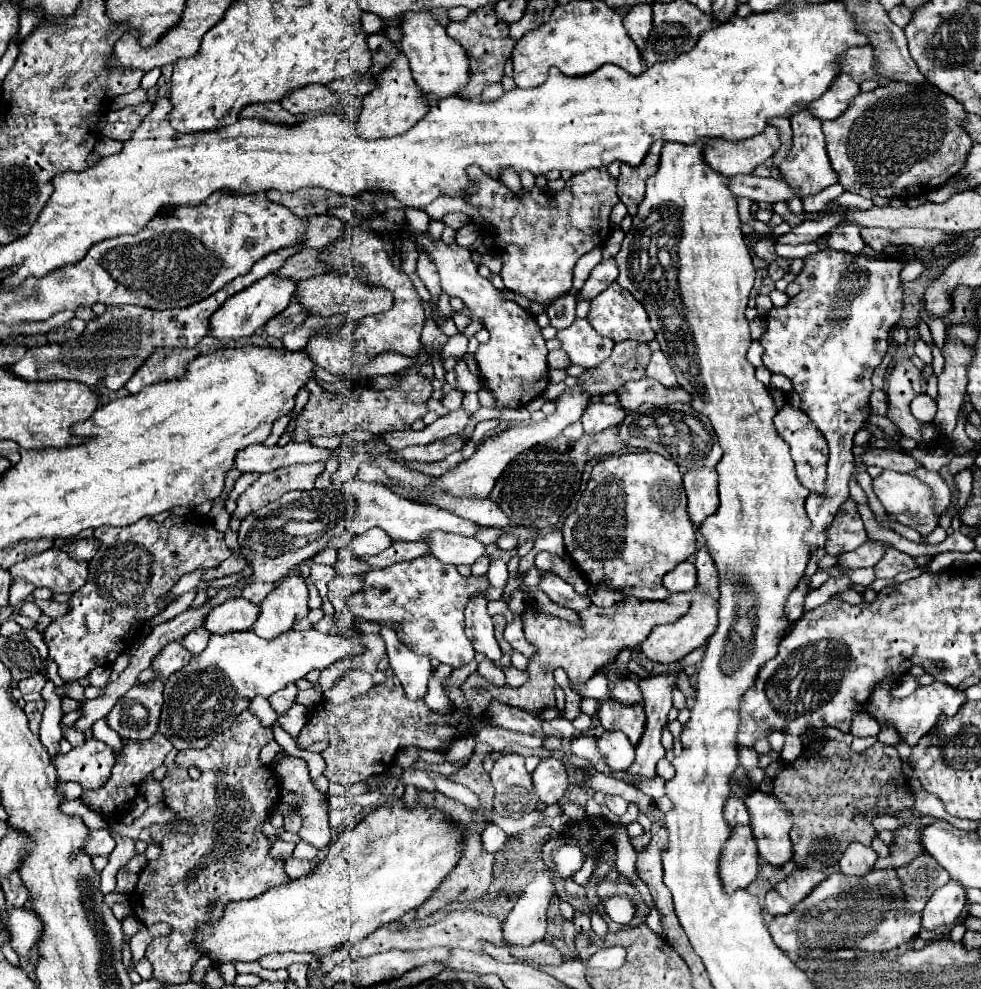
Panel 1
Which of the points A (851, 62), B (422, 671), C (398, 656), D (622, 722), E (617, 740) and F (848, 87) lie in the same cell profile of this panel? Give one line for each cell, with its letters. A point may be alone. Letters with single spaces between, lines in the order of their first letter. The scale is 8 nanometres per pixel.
A
B C
D
E
F

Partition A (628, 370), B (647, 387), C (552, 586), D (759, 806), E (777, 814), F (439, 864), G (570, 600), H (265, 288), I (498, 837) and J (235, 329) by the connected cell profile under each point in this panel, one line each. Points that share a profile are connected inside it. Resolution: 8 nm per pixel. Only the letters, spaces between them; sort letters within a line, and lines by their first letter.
A
B
C G
D E
F
H J
I

